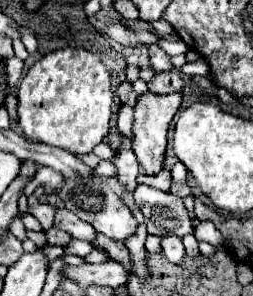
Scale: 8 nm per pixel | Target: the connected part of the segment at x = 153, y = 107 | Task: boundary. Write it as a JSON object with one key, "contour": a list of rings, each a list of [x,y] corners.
{"contour":[[[145,91],[135,105],[135,119],[131,125],[131,149],[139,159],[139,165],[147,175],[155,175],[163,167],[165,159],[165,147],[167,147],[167,127],[177,113],[181,105],[183,95],[181,93],[167,93],[167,95],[157,95],[151,91]]]}

